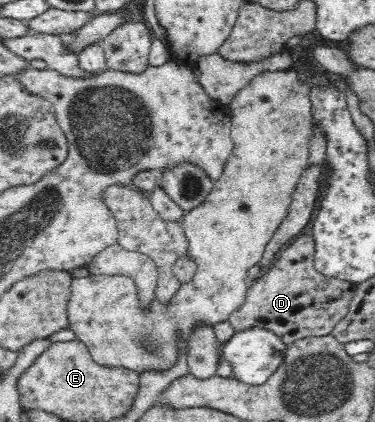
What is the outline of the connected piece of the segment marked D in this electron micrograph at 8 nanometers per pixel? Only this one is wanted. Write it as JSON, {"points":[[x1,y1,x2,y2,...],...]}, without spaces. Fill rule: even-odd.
{"points":[[305,235,293,239,290,245,283,249,284,251,279,252,276,261,272,261,258,279,250,282,244,303,230,314,228,321,234,331,248,328,267,329,276,333,287,345,302,338,332,333,336,323,348,313,348,305,358,285,320,274,314,267,315,248,314,239,310,235]]}

